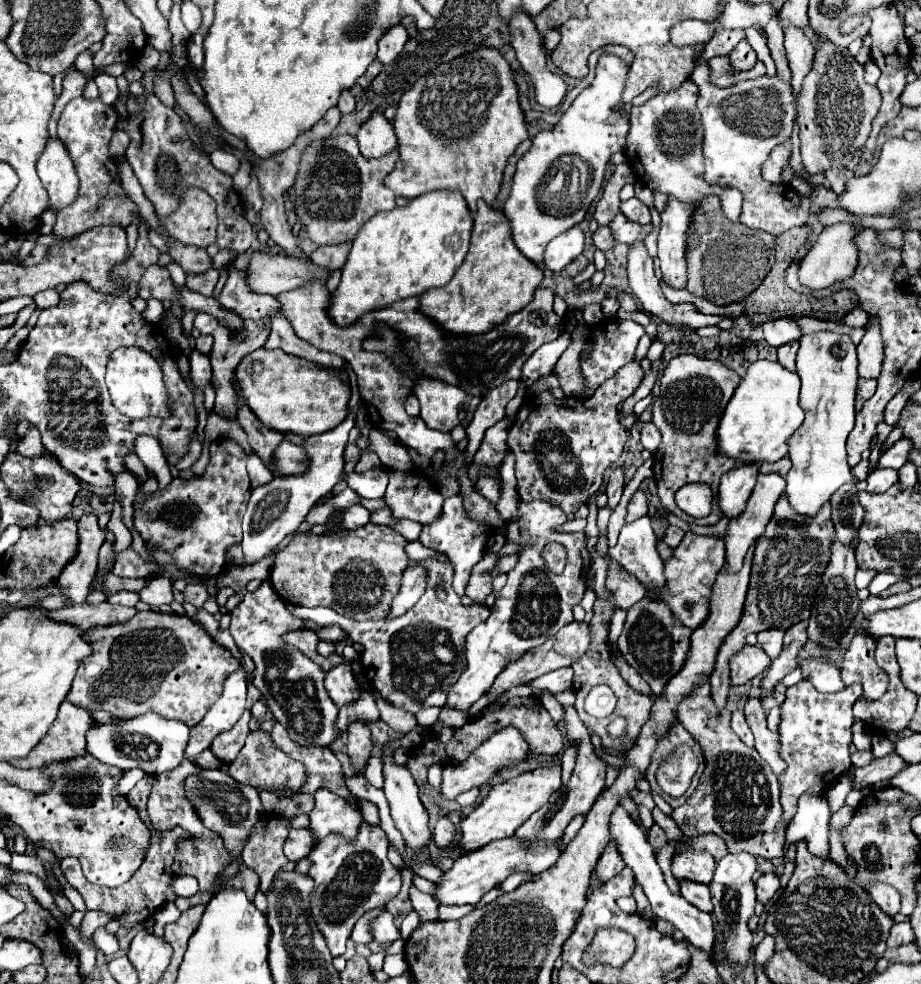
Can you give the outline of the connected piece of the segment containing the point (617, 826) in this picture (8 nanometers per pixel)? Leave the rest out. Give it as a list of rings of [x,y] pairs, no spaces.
[[[616,808],[616,812],[612,814],[612,820],[610,820],[610,828],[612,828],[612,840],[620,840],[620,854],[624,856],[626,866],[632,868],[636,882],[642,884],[644,894],[650,900],[654,916],[672,922],[694,946],[700,946],[712,958],[712,942],[714,942],[714,932],[712,932],[714,920],[712,920],[712,916],[698,910],[698,908],[694,908],[682,896],[674,896],[670,892],[670,888],[664,882],[664,874],[662,874],[662,870],[660,870],[660,866],[658,866],[658,862],[654,858],[652,846],[648,844],[648,840],[644,836],[644,832],[640,830],[640,826],[630,820],[630,816],[628,816],[628,812],[624,808]]]

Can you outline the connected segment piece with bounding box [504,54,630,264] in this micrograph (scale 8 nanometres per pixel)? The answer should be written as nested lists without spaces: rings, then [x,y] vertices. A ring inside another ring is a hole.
[[[600,56],[592,86],[576,96],[554,128],[538,132],[530,150],[520,158],[504,214],[510,218],[516,246],[528,260],[542,264],[548,242],[586,218],[590,204],[600,194],[610,156],[626,148],[630,128],[622,102],[626,74],[628,66],[618,56]]]

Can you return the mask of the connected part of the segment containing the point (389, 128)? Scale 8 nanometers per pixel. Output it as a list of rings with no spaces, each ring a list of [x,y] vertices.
[[[374,112],[358,130],[356,134],[358,144],[360,144],[360,152],[366,158],[376,158],[376,156],[384,156],[390,150],[396,148],[398,138],[394,134],[394,126],[390,120],[386,120],[384,112]]]

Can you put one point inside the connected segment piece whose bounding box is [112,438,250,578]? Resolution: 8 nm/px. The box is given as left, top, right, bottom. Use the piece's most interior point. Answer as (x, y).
(196, 521)

